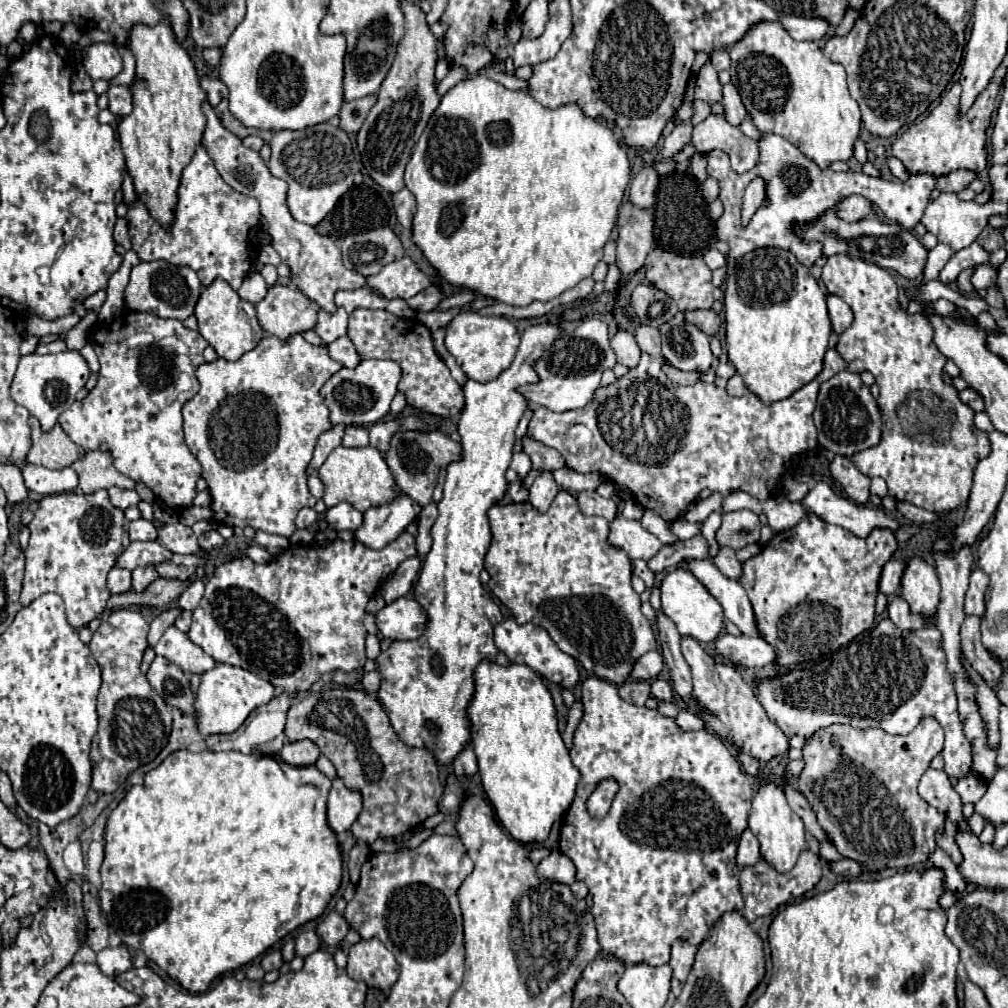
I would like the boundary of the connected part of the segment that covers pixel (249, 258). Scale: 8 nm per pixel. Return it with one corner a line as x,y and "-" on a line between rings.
203,145
197,149
193,161
183,169
175,221
169,231
149,215
141,201
135,201
127,211
131,243
141,261
163,259
171,265
187,265
197,273
203,287
211,285
215,279
225,279
233,289
239,289
257,259
259,243
255,227
259,219
261,213
257,199
229,187
217,173

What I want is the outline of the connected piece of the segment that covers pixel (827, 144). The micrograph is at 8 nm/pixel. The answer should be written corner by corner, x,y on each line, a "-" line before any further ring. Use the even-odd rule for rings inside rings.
779,23
755,25
741,41
729,47
731,55
731,83
737,87
741,101
753,125
763,133
777,133
797,145
821,169
833,161
849,161
859,137
861,113
855,99
851,99
845,81
845,69
827,59
815,41
795,41

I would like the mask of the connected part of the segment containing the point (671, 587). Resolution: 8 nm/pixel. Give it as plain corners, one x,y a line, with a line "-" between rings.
677,567
665,575
661,583
661,607
663,613
677,625
681,635
691,635
693,639
707,643
715,641
723,629
723,609
717,599
705,589
705,585
685,567

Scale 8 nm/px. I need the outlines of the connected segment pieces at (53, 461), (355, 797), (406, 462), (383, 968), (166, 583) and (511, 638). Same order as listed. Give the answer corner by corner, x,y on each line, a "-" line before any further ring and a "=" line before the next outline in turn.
29,417
29,425
33,443
25,457
27,463
41,465
47,469
65,469
73,461
81,459
83,449
75,445
59,425
55,425
49,433
41,431
39,421
35,417
=
335,777
333,779
333,787
329,793
329,805
327,805
327,817
329,817
329,825
335,833
343,833
347,831
353,821
359,817
361,813
361,793
347,789
345,783
=
397,431
391,437
389,449
383,453
383,457
393,471
401,491
409,495
419,507
425,507
431,503
431,491
437,485
439,469
447,467
449,461
457,461
457,457
461,457
461,445
439,431
=
361,939
359,943
351,945
349,949
349,961
347,961
347,975
355,981
365,981
369,987
377,987
377,989
389,989
393,987
393,983
399,977
399,969
397,969
397,961
393,957
393,953
379,941
379,939
=
157,579
153,581
147,591
143,593
121,593
113,595
107,602
106,610
119,609
127,605
153,605
153,607
163,607
169,605
171,601
179,599
179,595
189,587
189,581
179,581
179,579
=
507,619
501,625
497,625
495,629
495,645
513,661
513,663
523,663
529,665
533,671
541,673
543,677
547,677
551,683
557,683
559,687
575,687
579,683
579,669
577,663
571,655
563,653
549,637
549,633
533,623
525,623
519,625
515,623
515,619

